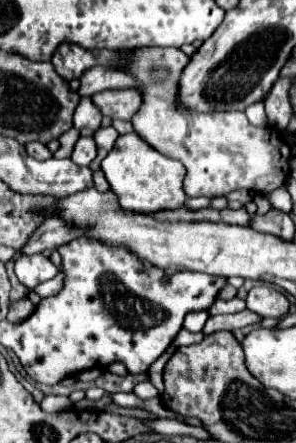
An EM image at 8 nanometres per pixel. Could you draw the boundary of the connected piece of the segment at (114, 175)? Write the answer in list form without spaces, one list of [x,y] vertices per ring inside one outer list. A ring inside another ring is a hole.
[[[137,133],[121,135],[115,141],[111,153],[101,161],[101,169],[111,185],[111,189],[119,195],[119,203],[123,209],[131,209],[137,213],[157,213],[157,211],[173,211],[185,205],[183,177],[185,167],[155,151],[147,141],[143,141]]]

